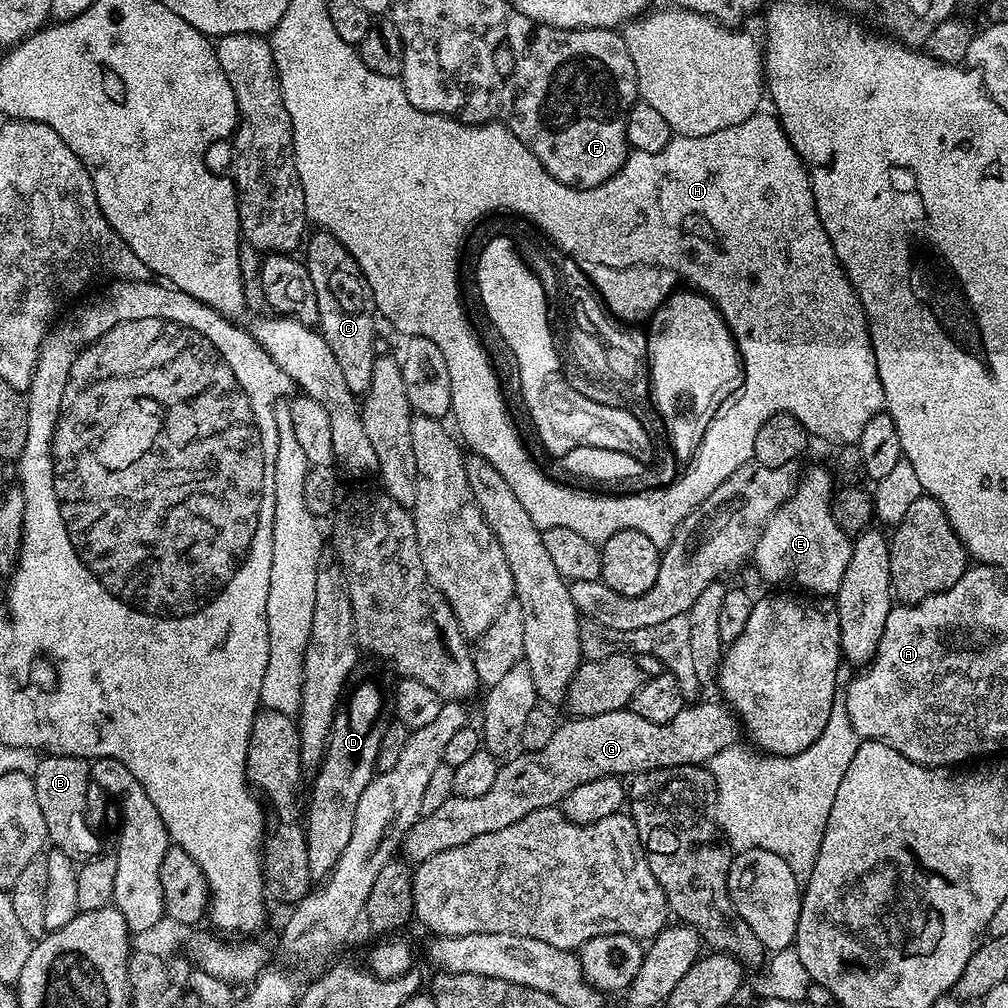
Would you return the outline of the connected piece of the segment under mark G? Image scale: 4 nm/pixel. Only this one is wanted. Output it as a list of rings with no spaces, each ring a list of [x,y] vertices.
[[[719,699],[703,700],[689,703],[678,714],[674,714],[670,722],[661,724],[650,722],[628,708],[619,708],[606,714],[568,718],[565,724],[564,721],[557,723],[554,738],[550,738],[550,743],[542,746],[542,750],[521,751],[505,759],[494,778],[494,786],[486,790],[486,794],[478,794],[478,798],[462,798],[453,794],[446,802],[442,802],[442,806],[438,806],[438,810],[434,810],[434,814],[421,816],[416,820],[412,829],[404,836],[403,855],[409,861],[419,862],[426,858],[434,858],[434,854],[442,854],[442,850],[454,850],[454,846],[466,846],[466,842],[471,842],[481,834],[494,834],[506,826],[514,826],[514,822],[526,818],[526,814],[534,814],[534,810],[557,807],[560,801],[566,798],[566,794],[570,794],[570,790],[582,786],[582,782],[594,782],[594,778],[603,776],[628,778],[637,772],[649,772],[655,768],[669,768],[683,764],[707,765],[708,760],[714,754],[718,754],[718,750],[731,748],[739,741],[736,739],[741,739],[742,729],[736,713],[727,704]]]

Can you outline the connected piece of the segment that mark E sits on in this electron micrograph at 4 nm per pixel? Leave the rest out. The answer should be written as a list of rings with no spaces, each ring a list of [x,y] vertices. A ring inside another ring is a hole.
[[[826,467],[812,468],[808,473],[799,477],[796,489],[792,492],[792,497],[786,503],[780,505],[780,509],[775,512],[766,522],[766,526],[762,530],[762,538],[758,538],[758,546],[754,553],[754,565],[760,571],[760,576],[764,580],[769,580],[772,584],[797,584],[800,588],[805,588],[805,593],[811,594],[816,598],[832,598],[835,597],[838,586],[842,586],[842,574],[846,574],[846,562],[850,562],[850,554],[852,553],[852,540],[849,533],[842,531],[838,526],[838,522],[832,513],[832,501],[834,499],[834,476]]]

